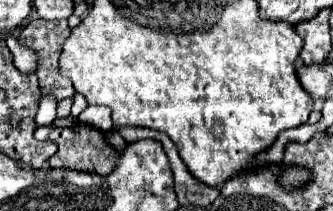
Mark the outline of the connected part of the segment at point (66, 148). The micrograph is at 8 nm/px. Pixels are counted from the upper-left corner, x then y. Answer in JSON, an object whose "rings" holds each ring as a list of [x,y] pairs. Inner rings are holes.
{"rings":[[[74,124],[70,128],[54,128],[54,126],[42,126],[34,132],[36,140],[50,140],[58,146],[56,154],[48,160],[52,168],[72,168],[72,170],[84,170],[84,172],[96,172],[106,174],[116,166],[118,152],[106,144],[104,132],[96,128],[88,128],[84,124]]]}

